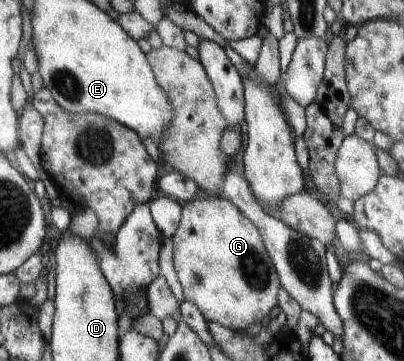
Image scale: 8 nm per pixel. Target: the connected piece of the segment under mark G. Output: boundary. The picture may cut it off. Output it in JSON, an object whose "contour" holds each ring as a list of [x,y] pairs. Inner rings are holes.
{"contour":[[[199,197],[181,208],[181,221],[171,237],[173,263],[176,277],[182,285],[186,301],[194,303],[207,322],[214,321],[234,332],[245,332],[254,323],[260,323],[270,311],[279,305],[278,291],[281,285],[268,250],[258,229],[232,203],[222,199]]]}

